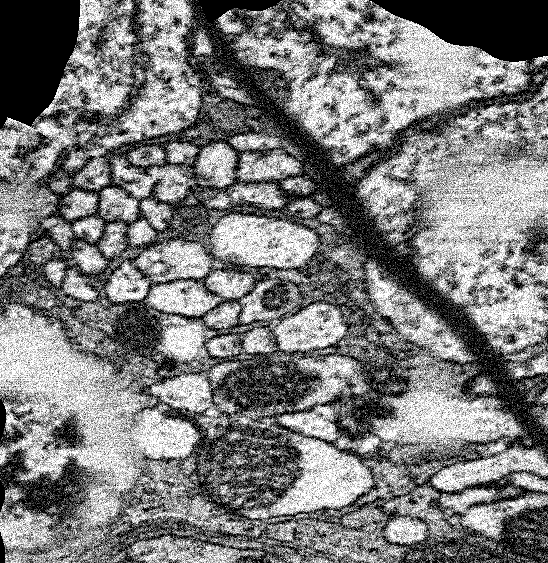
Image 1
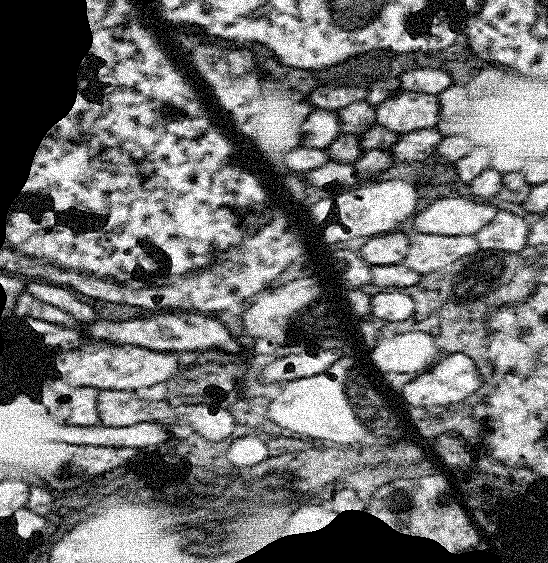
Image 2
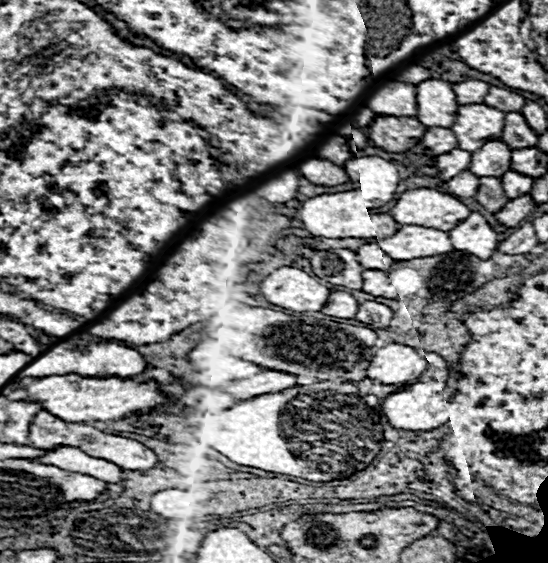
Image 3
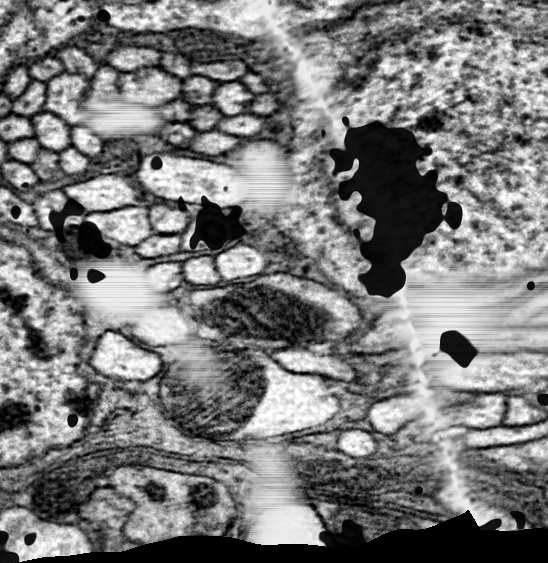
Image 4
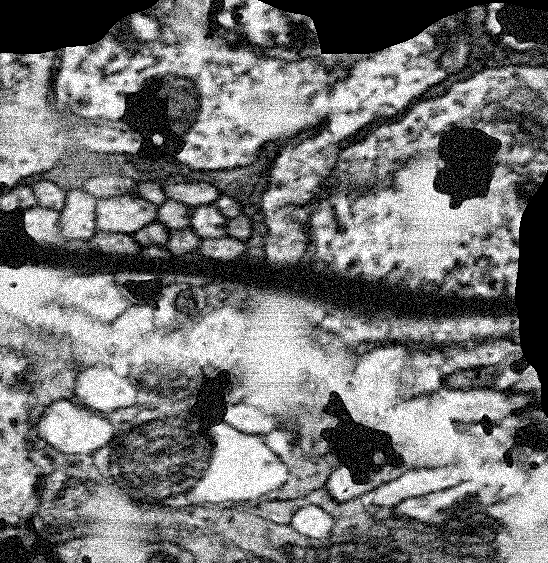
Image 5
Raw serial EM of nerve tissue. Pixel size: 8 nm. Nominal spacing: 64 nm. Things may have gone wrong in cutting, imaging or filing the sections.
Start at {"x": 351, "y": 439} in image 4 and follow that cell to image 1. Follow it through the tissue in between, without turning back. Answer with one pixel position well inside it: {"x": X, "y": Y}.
{"x": 404, "y": 531}

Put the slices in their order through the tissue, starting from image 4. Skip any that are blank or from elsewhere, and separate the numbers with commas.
4, 2, 5, 3, 1

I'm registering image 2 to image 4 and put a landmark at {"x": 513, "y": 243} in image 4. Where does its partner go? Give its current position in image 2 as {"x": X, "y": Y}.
{"x": 87, "y": 242}

